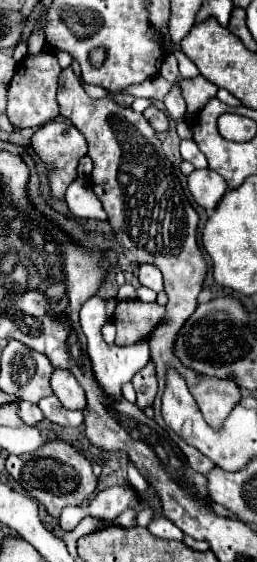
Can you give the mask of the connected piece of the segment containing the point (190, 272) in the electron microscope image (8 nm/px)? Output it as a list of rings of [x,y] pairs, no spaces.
[[[67,67],[59,75],[57,91],[59,113],[67,117],[87,139],[89,157],[93,159],[91,187],[103,201],[109,215],[109,225],[113,227],[117,241],[129,251],[125,253],[135,263],[155,265],[165,279],[165,293],[169,303],[165,305],[165,323],[159,325],[151,335],[151,357],[157,365],[159,395],[155,397],[155,421],[167,429],[161,417],[161,393],[167,381],[167,369],[175,369],[187,381],[191,395],[195,397],[205,421],[211,427],[221,427],[227,415],[239,403],[239,387],[231,379],[199,377],[195,371],[183,367],[173,355],[173,341],[181,325],[191,317],[197,307],[197,295],[201,291],[207,263],[197,245],[197,221],[199,215],[187,201],[183,187],[173,173],[173,163],[163,155],[161,141],[151,139],[151,125],[141,113],[129,107],[119,107],[109,99],[93,99],[87,95],[79,83],[79,75]]]

